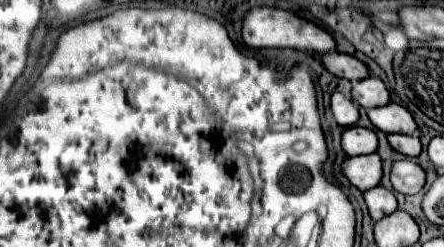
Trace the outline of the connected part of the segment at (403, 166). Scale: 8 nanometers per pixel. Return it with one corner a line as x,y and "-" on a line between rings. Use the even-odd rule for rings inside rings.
402,159
402,161
392,163
390,183
398,193
414,195
422,189
424,181
426,181
426,175
424,175
422,167
418,163
414,163
412,159

